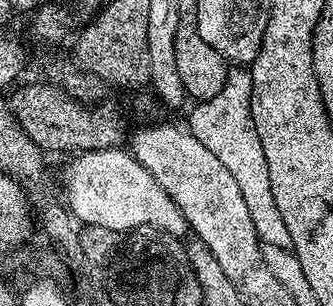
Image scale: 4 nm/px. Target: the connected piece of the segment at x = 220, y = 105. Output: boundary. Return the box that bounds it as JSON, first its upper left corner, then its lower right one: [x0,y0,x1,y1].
[186,67,291,250]

